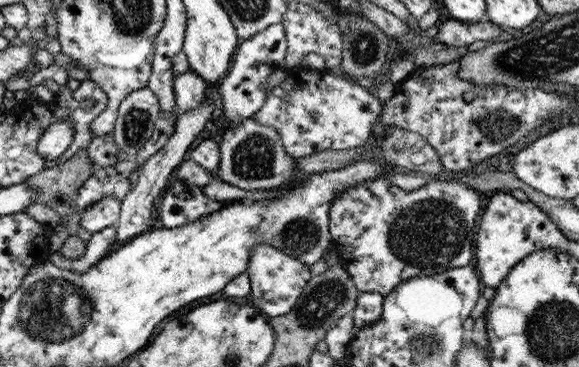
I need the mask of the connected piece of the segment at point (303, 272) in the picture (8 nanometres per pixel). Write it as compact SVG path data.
M269 242L252 247L246 272L250 277L251 304L269 319L289 314L303 288L314 276L305 262L284 254Z

